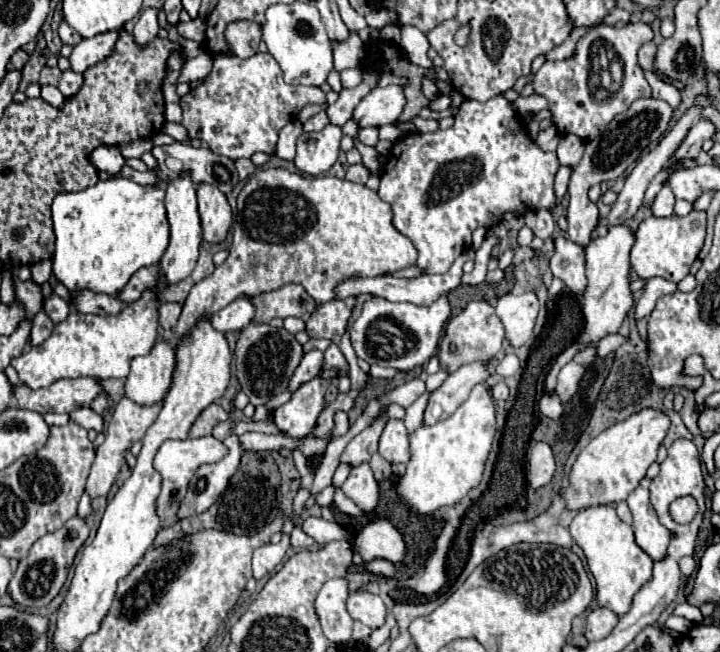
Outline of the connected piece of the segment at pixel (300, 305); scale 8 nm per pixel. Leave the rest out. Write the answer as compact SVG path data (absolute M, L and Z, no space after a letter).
M289 283L279 289L251 297L251 303L255 307L255 325L269 323L273 317L301 317L303 313L313 313L317 309L315 299L297 283Z

